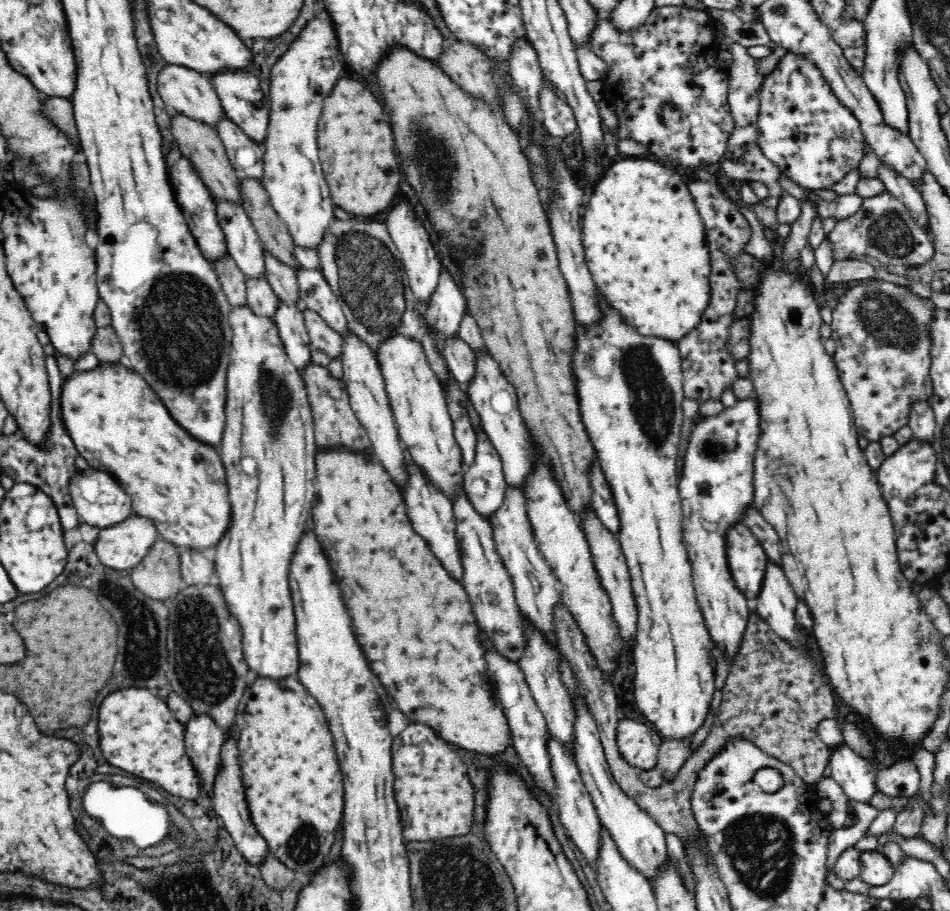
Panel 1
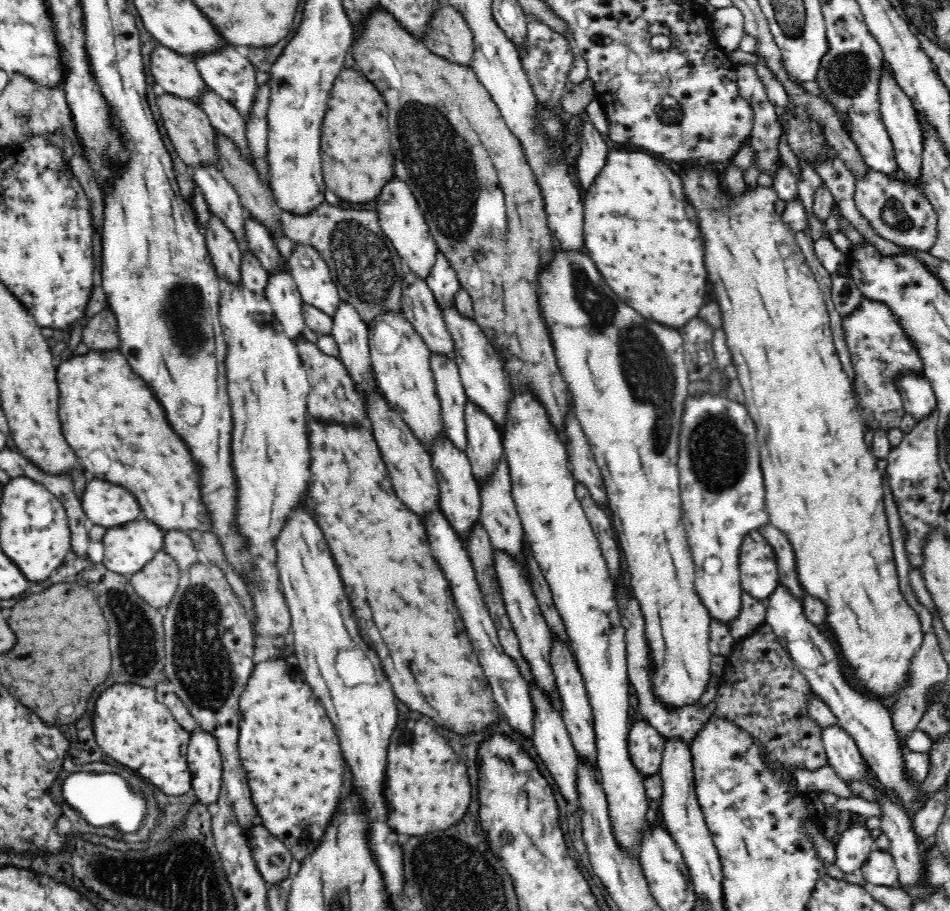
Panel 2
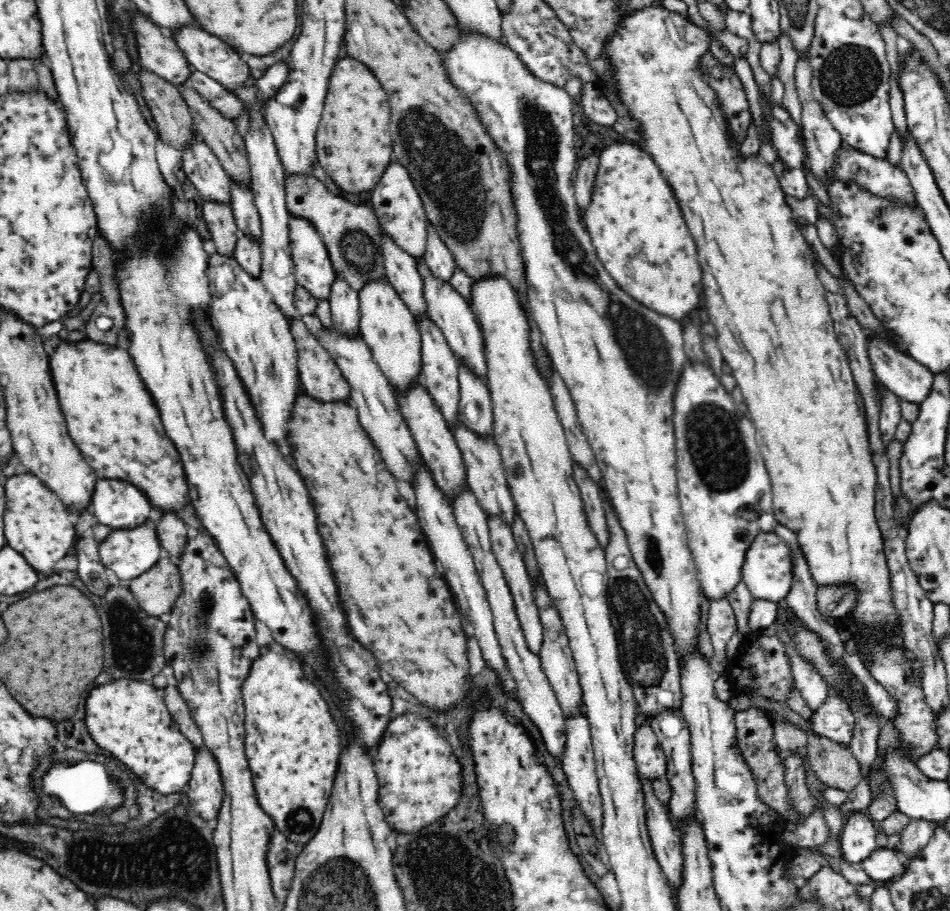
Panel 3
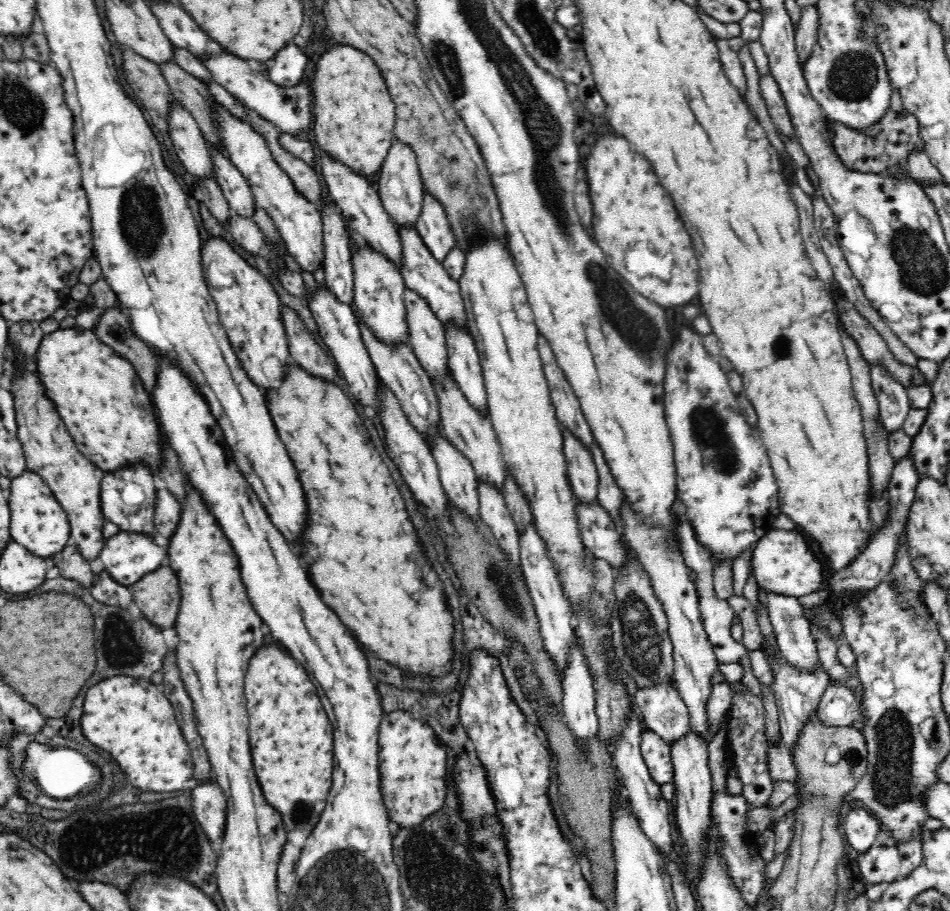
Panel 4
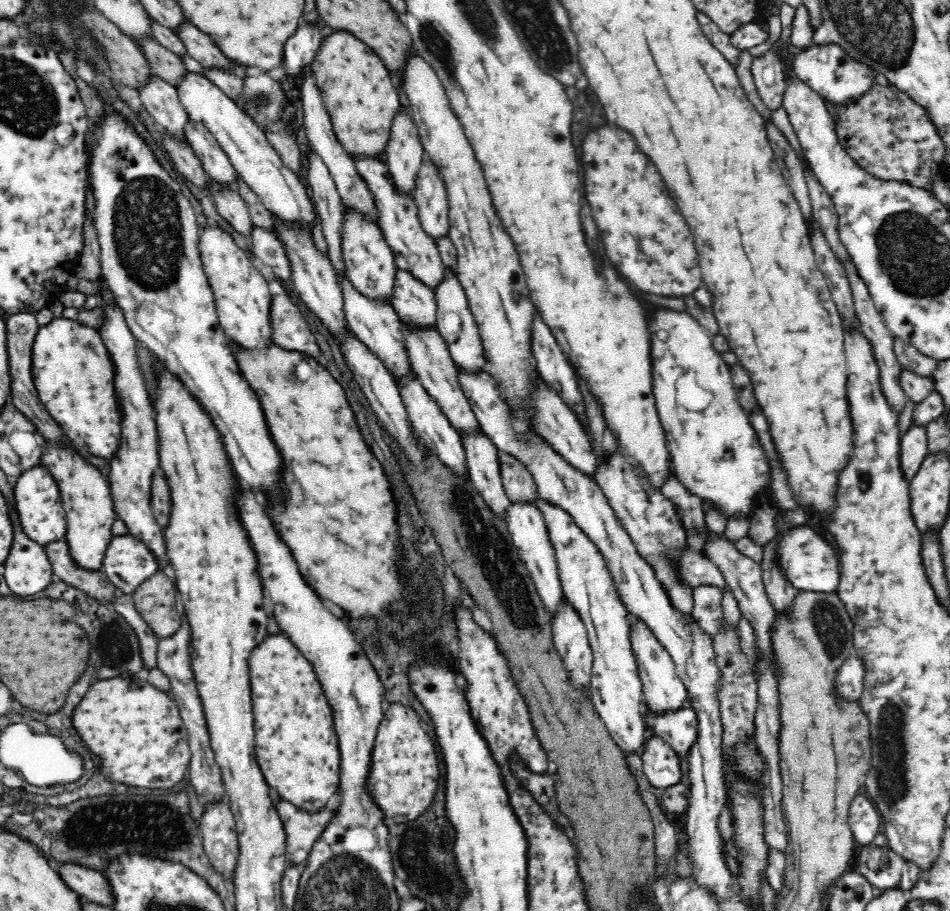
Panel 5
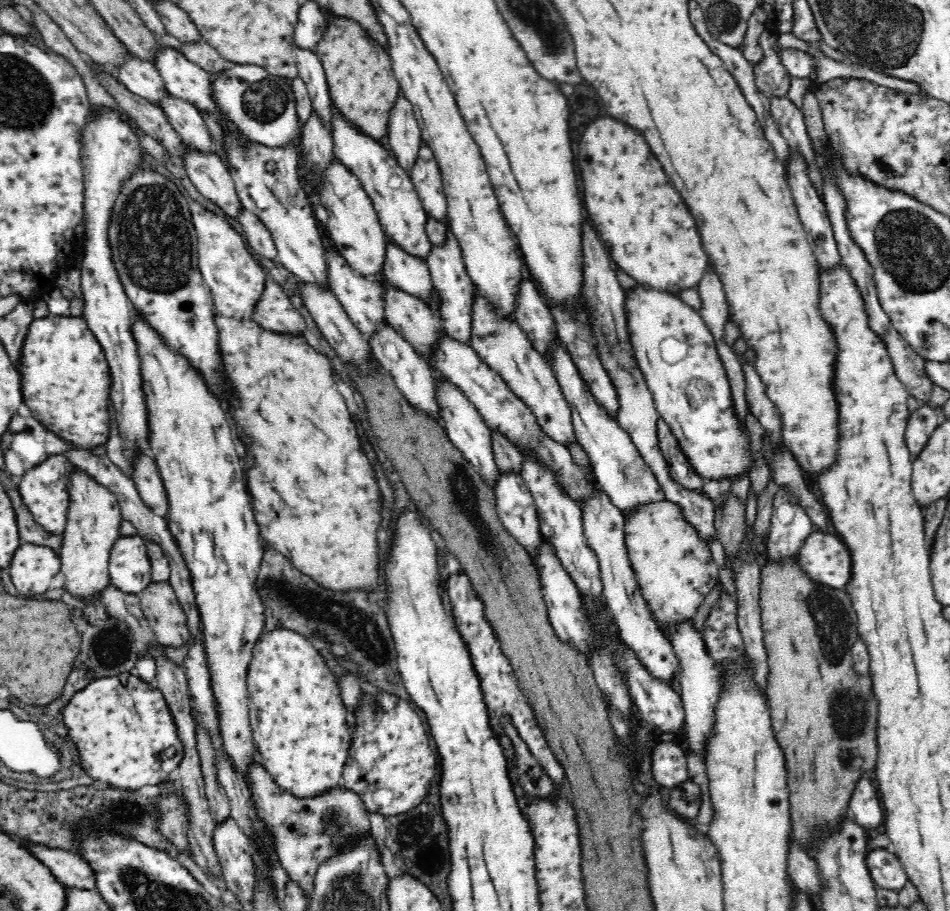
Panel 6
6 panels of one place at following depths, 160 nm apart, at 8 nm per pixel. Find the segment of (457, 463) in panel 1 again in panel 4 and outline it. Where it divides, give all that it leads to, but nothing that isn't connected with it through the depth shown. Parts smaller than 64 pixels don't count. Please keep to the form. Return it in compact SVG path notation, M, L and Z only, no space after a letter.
M359 239L360 246L351 249L354 274L353 301L377 336L385 342L408 342L403 303L405 282L392 259L380 253L367 241Z

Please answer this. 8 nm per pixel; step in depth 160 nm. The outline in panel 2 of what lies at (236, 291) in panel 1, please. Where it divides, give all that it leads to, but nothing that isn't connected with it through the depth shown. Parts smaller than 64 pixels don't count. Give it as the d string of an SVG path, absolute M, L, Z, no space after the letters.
M212 213L201 229L217 276L228 279L228 281L240 281L243 253L236 234Z

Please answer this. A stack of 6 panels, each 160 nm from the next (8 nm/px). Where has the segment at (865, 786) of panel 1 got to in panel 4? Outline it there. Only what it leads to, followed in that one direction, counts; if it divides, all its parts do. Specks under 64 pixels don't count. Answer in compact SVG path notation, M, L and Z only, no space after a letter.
M830 682L818 704L819 716L828 726L848 726L860 720L859 697L847 682Z

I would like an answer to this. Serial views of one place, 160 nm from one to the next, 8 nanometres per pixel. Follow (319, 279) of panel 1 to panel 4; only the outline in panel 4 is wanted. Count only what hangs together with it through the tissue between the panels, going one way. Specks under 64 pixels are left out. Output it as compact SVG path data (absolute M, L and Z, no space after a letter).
M213 97L209 98L209 120L219 138L220 145L228 153L235 167L243 174L253 194L256 207L268 213L277 227L281 238L292 258L302 271L314 273L323 268L324 238L323 225L319 208L300 193L290 175L280 167L272 156L266 139L256 132L248 122L234 116L224 104Z

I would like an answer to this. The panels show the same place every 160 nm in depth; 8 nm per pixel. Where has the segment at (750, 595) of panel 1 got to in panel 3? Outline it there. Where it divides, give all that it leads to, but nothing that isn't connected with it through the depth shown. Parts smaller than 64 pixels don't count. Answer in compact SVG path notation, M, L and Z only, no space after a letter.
M774 531L756 535L745 556L741 568L741 578L750 589L753 598L772 599L772 602L784 601L795 584L795 551Z

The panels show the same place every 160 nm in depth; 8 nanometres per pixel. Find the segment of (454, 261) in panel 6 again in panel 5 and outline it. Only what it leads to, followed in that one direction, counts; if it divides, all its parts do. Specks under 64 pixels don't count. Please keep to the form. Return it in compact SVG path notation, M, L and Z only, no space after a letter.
M445 266L442 280L438 281L433 289L437 304L435 324L447 343L455 365L464 367L466 371L485 369L487 364L483 355L483 341L480 339L478 323L476 323L474 313L470 309L470 303L468 303L464 285L460 283L457 276L457 270Z

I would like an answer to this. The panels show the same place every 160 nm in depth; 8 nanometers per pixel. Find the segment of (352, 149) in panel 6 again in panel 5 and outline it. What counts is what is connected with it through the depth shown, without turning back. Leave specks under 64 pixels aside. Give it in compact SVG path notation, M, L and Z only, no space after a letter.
M350 154L355 166L357 175L369 190L373 201L373 210L376 214L375 221L381 226L383 236L392 249L397 268L412 272L419 280L428 283L432 289L444 276L442 257L436 247L435 239L425 232L420 218L419 211L412 195L412 192L400 190L396 186L388 163L380 154Z

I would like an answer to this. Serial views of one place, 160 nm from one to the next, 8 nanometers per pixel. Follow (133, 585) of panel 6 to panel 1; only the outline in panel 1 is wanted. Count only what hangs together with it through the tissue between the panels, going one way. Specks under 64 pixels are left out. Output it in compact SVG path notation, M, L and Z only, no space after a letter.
M134 514L118 524L101 529L100 536L94 544L94 551L104 566L129 572L141 564L159 537L156 525L152 524L151 519Z

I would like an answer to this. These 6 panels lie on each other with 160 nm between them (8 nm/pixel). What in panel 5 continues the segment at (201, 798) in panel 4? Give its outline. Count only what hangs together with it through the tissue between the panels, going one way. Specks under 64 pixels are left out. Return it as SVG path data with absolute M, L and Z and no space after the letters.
M229 803L206 804L202 818L199 832L203 849L217 872L226 881L234 883L240 856L240 841Z

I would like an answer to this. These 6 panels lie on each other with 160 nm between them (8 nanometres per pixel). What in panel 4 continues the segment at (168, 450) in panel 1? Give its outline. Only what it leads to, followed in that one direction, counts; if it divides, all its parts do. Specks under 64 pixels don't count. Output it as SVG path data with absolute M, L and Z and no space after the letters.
M59 326L50 334L44 334L36 351L36 374L44 386L46 398L56 408L58 416L68 428L79 451L104 472L126 466L134 460L146 459L152 472L159 461L158 436L152 416L152 400L144 390L129 360L122 358L109 345L102 343L92 330L73 326Z

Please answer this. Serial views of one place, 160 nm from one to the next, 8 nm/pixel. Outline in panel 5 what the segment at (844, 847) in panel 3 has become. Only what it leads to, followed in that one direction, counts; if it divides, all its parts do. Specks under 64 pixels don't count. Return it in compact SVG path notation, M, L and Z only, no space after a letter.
M858 794L852 799L849 808L849 826L855 840L868 845L876 834L882 832L883 823L879 810L868 796Z

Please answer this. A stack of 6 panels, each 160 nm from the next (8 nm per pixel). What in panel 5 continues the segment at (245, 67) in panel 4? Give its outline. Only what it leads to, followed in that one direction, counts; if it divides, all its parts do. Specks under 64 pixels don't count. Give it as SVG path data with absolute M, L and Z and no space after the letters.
M182 21L175 33L183 42L185 52L204 66L237 67L238 64L230 62L220 52L208 34L202 32L194 23Z

